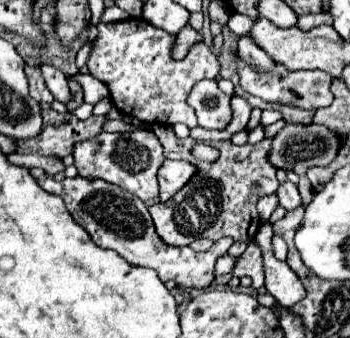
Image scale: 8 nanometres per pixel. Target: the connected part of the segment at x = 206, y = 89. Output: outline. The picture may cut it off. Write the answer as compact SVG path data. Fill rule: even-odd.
M201 80L197 86L193 86L187 104L195 108L201 128L223 130L231 122L231 96L221 92L215 80Z

